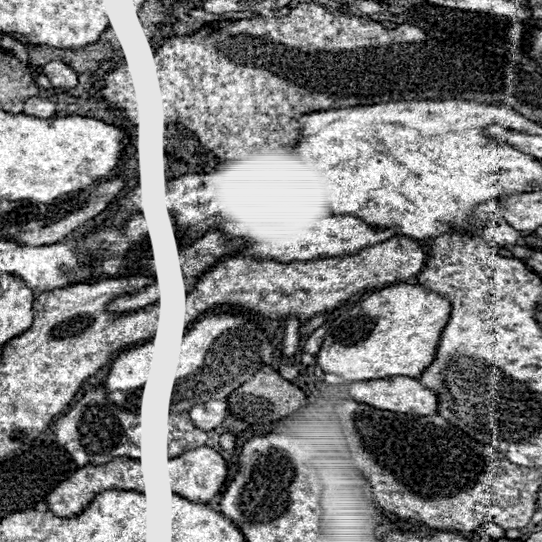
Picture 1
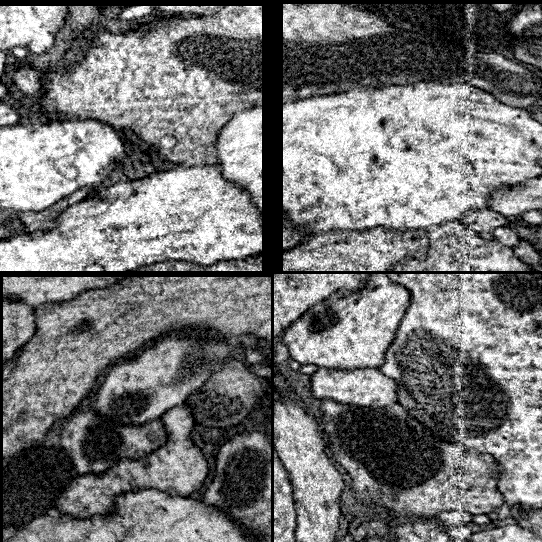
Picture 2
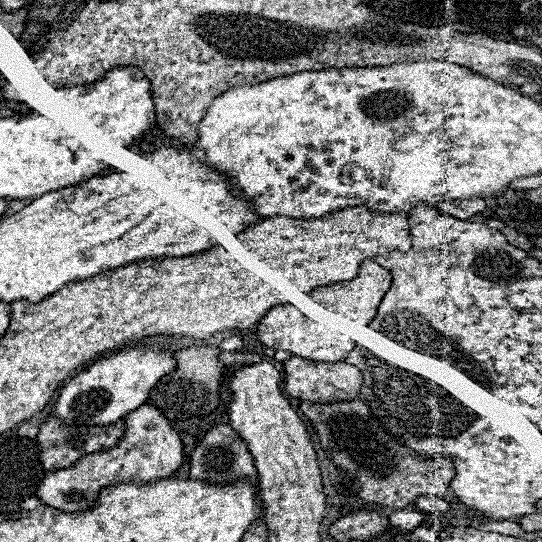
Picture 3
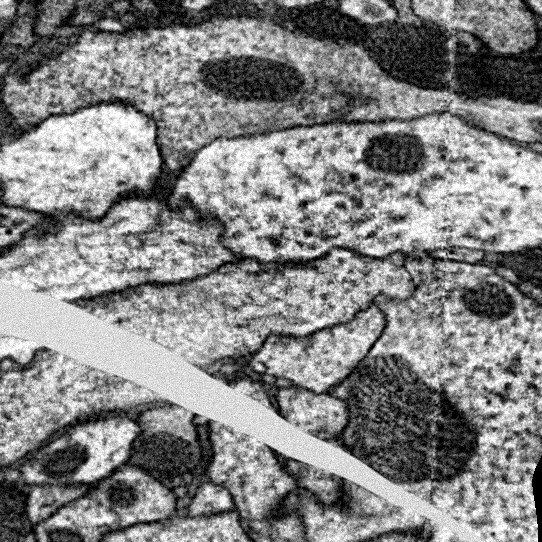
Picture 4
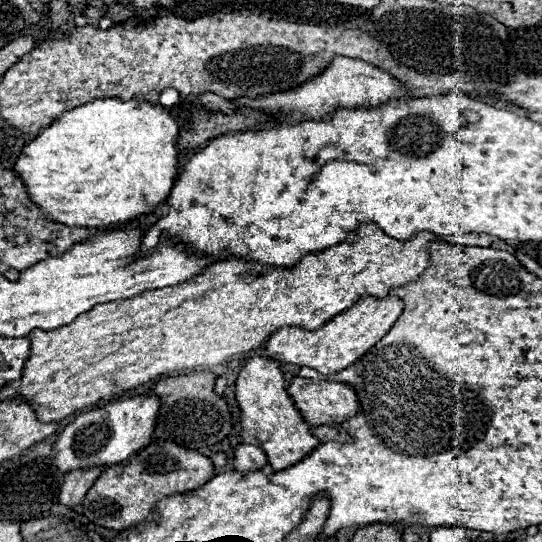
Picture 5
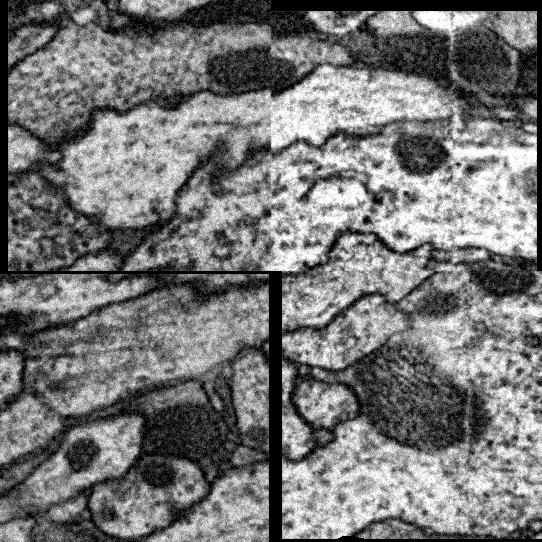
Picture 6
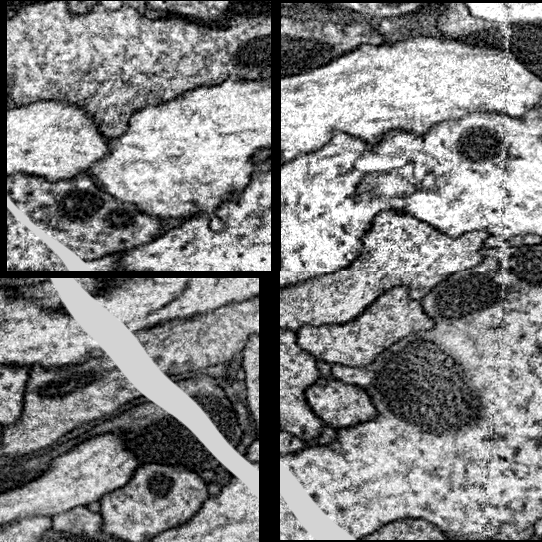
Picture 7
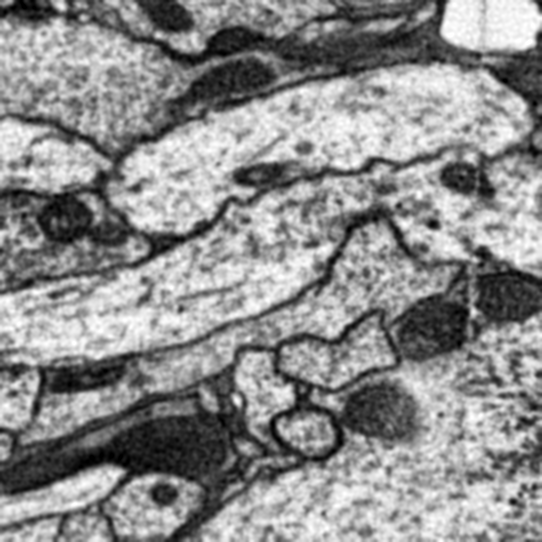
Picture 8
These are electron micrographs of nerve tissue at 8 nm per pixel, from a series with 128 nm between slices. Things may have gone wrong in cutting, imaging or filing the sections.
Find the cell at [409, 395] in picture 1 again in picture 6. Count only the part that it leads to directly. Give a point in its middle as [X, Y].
[325, 407]

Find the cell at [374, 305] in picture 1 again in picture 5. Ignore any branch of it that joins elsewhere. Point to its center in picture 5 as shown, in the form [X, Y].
[342, 341]

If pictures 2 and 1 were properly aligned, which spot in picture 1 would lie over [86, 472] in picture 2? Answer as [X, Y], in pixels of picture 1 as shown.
[86, 471]

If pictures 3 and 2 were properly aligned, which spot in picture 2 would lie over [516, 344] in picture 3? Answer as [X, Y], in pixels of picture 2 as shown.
[531, 367]

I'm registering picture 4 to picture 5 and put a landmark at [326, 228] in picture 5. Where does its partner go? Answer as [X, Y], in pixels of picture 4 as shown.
[312, 246]

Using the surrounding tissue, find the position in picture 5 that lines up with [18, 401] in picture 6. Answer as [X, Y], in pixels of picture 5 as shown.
[21, 398]

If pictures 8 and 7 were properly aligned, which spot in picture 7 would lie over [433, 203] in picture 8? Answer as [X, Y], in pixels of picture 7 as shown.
[460, 179]

